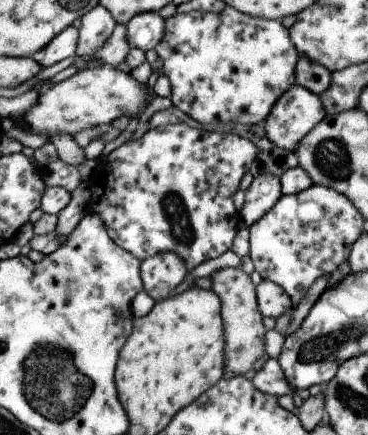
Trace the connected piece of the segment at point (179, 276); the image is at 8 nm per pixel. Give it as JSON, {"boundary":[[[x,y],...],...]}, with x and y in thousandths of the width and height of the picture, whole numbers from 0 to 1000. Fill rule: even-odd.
{"boundary":[[[440,579],[380,602],[386,669],[432,694],[503,639],[497,600],[467,579]]]}

